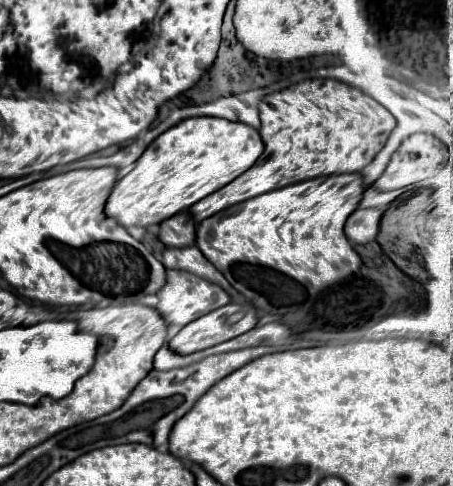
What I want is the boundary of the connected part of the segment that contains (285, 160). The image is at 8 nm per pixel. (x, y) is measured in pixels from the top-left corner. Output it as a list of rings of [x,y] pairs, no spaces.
[[[305,80],[287,90],[265,96],[259,102],[261,138],[265,150],[259,162],[231,184],[209,194],[189,208],[195,222],[255,198],[259,194],[285,188],[317,176],[361,172],[385,146],[395,118],[371,96],[339,80]]]

